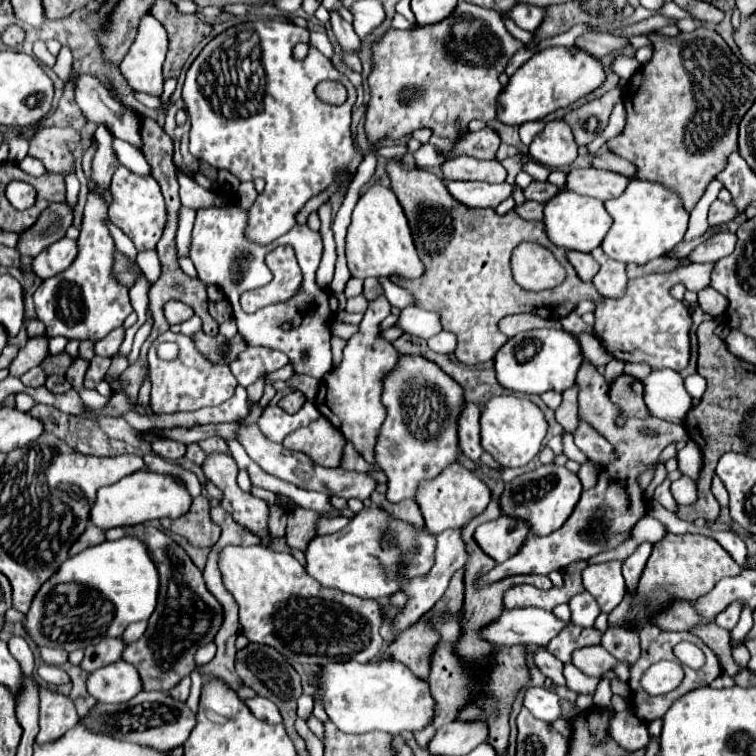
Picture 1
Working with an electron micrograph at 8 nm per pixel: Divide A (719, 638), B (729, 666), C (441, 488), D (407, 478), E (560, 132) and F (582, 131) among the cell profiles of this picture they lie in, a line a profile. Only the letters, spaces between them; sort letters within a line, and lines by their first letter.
A B
C
D
E
F

